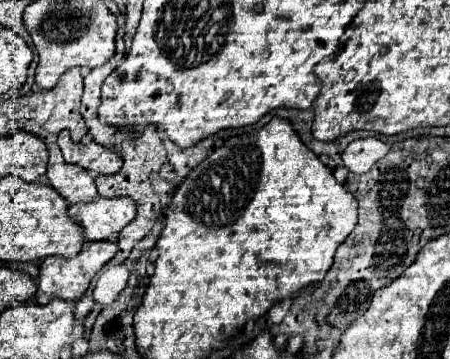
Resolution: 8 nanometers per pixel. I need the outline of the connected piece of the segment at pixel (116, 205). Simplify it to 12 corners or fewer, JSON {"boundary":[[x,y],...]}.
{"boundary":[[130,198],[70,206],[84,240],[114,240],[134,220]]}

